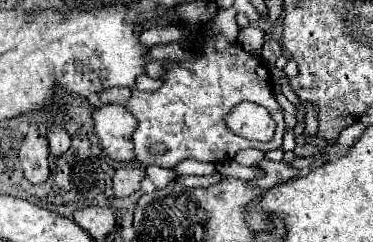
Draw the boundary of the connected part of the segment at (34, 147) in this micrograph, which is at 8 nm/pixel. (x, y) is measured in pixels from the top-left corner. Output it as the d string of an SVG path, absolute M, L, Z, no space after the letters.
M32 122L28 128L28 134L24 136L24 142L20 146L20 162L22 162L22 170L24 176L32 182L32 184L42 184L48 174L48 140L40 134L38 130L38 122Z

